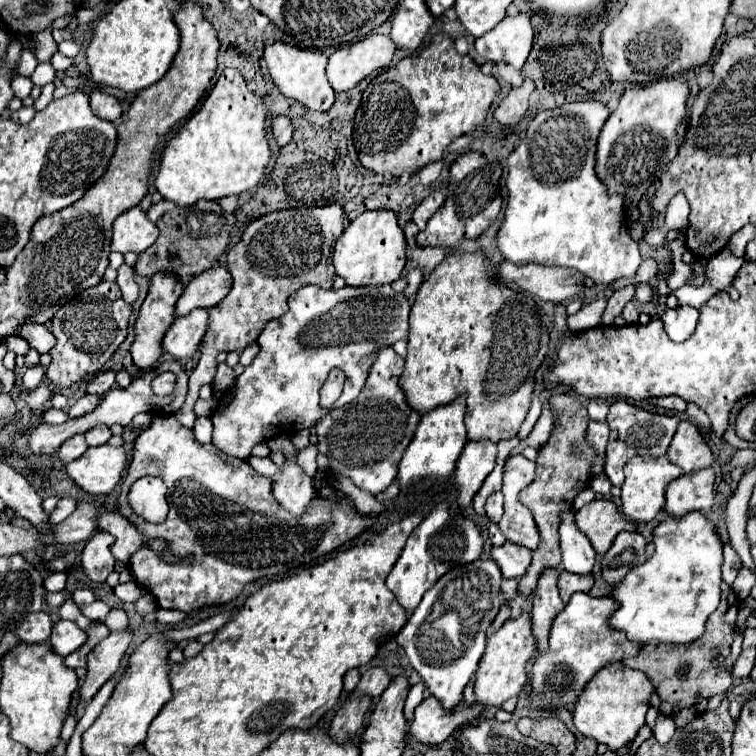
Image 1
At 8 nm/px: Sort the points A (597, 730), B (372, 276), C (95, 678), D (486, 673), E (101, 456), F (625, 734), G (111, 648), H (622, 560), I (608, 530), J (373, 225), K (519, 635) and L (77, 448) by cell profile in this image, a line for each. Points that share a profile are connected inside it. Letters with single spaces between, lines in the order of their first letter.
A F
B J
C G
D K
E
H
I
L

